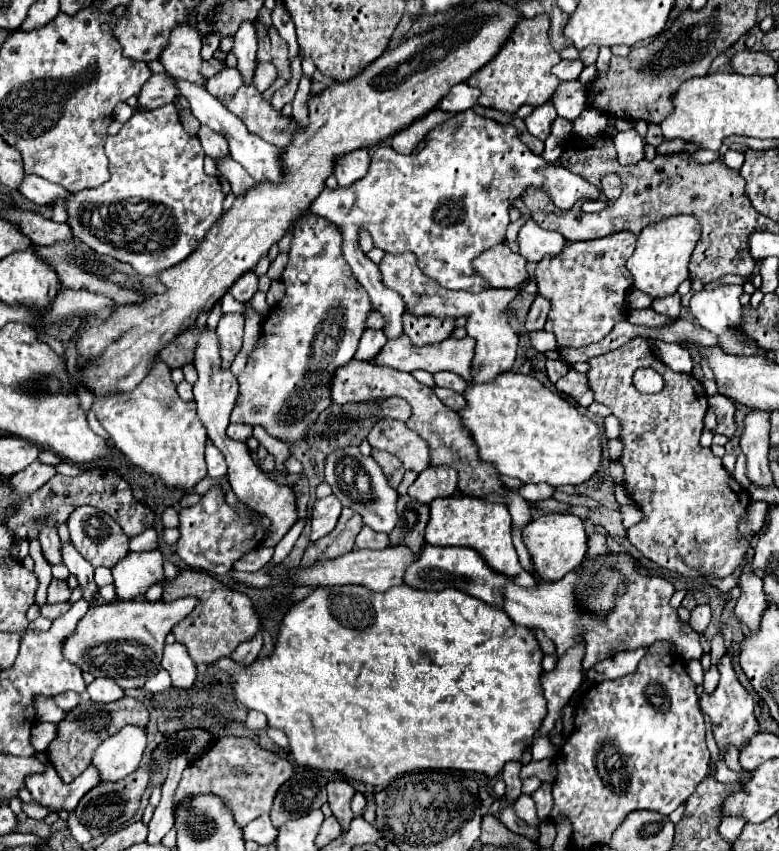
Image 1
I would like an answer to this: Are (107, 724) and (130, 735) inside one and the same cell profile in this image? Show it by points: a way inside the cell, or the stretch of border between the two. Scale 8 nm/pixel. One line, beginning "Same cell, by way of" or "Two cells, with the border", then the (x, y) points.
Two cells, with the border (91, 765), (92, 755), (95, 753), (96, 747), (109, 738), (109, 736), (117, 734), (119, 730), (128, 725), (138, 726), (145, 731)

